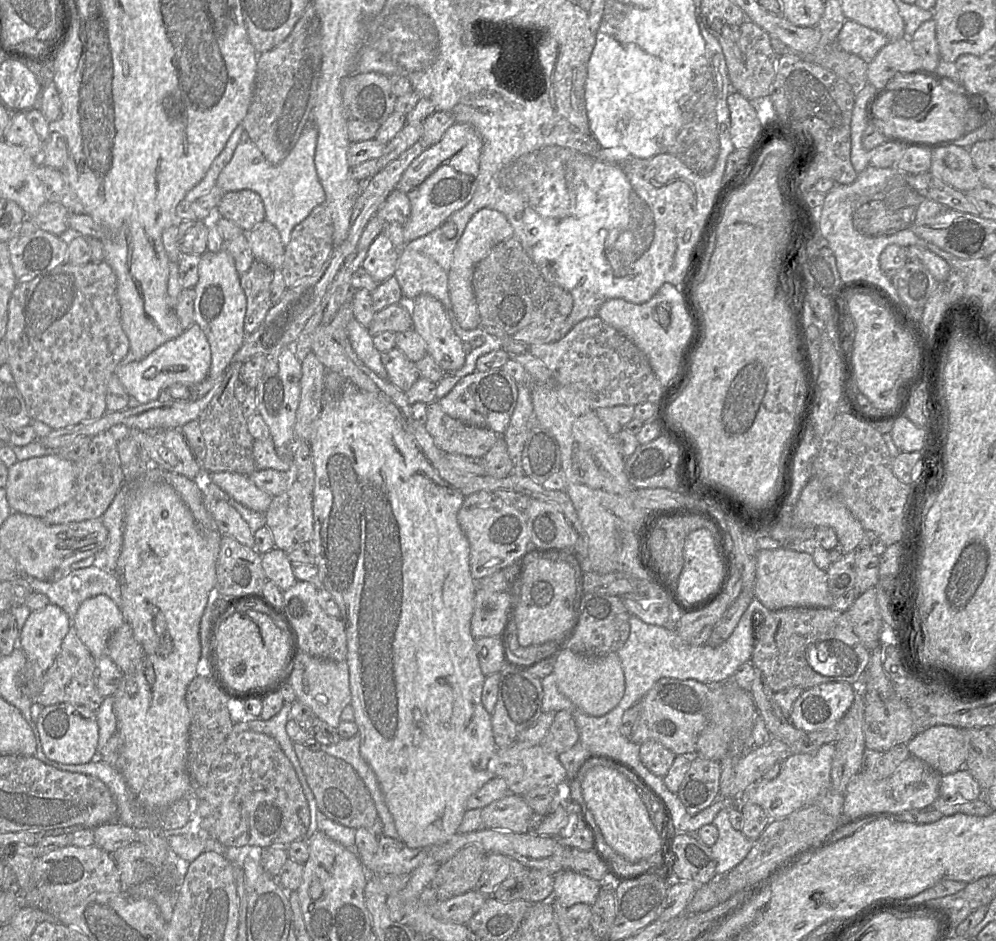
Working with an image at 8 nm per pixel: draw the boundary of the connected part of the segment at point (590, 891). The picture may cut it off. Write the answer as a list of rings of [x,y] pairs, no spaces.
[[[564,869],[554,876],[554,890],[551,899],[557,900],[566,908],[578,903],[592,906],[603,885],[599,881],[570,869]]]

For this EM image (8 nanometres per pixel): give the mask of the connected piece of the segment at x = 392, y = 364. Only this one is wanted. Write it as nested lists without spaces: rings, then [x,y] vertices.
[[[396,347],[381,353],[381,361],[386,369],[388,380],[403,392],[408,391],[420,378],[415,363]]]

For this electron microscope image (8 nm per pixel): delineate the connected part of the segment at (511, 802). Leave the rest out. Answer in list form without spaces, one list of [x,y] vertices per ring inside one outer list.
[[[510,792],[481,809],[485,828],[516,833],[528,832],[528,822],[533,813],[522,796]]]

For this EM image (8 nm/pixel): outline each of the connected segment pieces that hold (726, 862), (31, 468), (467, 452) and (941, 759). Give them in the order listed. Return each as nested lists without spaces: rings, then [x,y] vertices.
[[[730,809],[721,810],[712,823],[719,833],[716,843],[711,847],[717,862],[717,876],[724,875],[738,866],[756,841],[733,828],[729,820],[729,811]]]
[[[57,454],[17,461],[8,468],[6,498],[13,512],[42,518],[73,497],[75,481],[74,462]]]
[[[437,401],[427,404],[424,424],[436,446],[445,453],[483,458],[498,439],[487,429],[463,423],[446,414]]]
[[[938,725],[915,734],[907,746],[910,755],[924,761],[941,776],[948,775],[965,767],[967,731]]]

